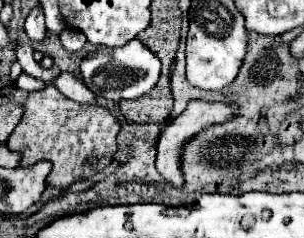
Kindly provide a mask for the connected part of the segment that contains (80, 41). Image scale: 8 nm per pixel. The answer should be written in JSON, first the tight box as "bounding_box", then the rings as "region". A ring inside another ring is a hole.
{"bounding_box":[61,27,87,51],"region":[[[65,27],[61,33],[61,45],[69,51],[79,51],[83,49],[83,45],[87,43],[85,35],[81,35],[81,31],[73,29],[73,27]]]}

